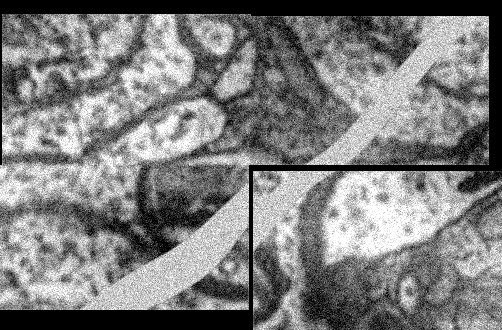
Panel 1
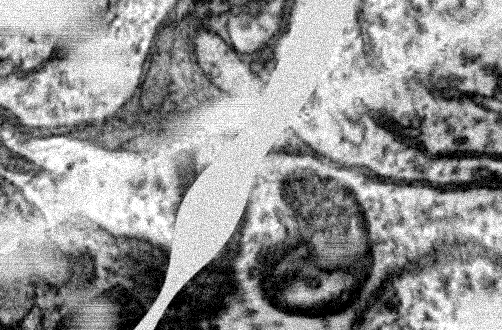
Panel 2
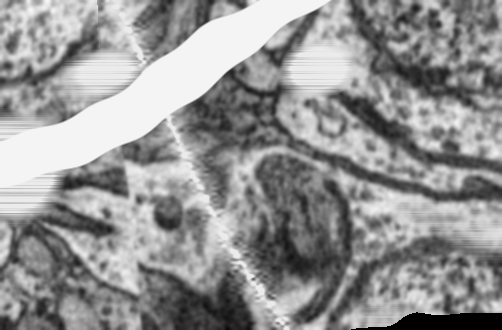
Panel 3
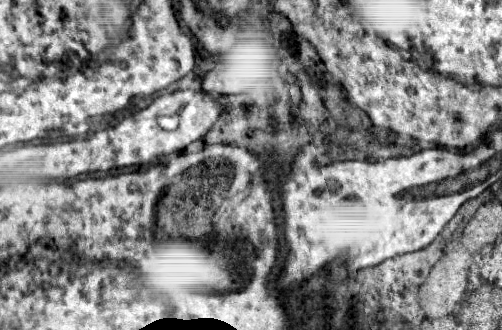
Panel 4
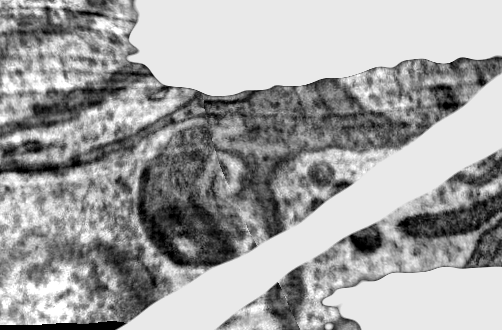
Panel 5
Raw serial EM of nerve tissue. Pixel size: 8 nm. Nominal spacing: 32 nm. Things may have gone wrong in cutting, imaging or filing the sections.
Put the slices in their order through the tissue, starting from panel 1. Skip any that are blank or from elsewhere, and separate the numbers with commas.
1, 2, 3, 4, 5

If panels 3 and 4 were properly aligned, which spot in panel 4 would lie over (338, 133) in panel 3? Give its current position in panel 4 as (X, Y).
(160, 128)

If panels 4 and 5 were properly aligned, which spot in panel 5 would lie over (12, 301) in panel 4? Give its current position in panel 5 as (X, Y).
(5, 286)

